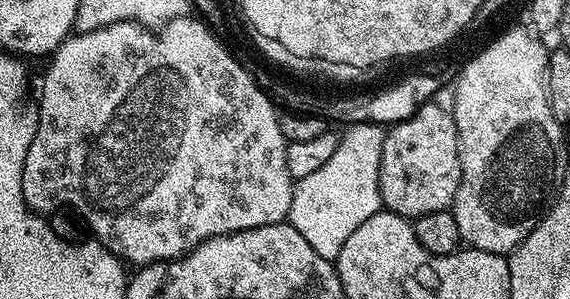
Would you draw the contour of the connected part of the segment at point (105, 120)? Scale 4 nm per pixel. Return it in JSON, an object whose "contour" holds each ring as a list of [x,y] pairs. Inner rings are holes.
{"contour":[[[191,18],[171,19],[156,31],[141,23],[121,21],[96,31],[79,31],[68,35],[67,40],[50,56],[51,64],[43,75],[43,92],[37,98],[39,124],[33,145],[29,145],[29,153],[25,153],[23,170],[23,196],[28,208],[44,217],[60,209],[76,211],[87,223],[90,234],[127,265],[180,259],[207,239],[232,235],[245,229],[257,229],[261,225],[281,223],[291,214],[296,180],[289,173],[288,141],[279,124],[280,112],[259,87],[256,76],[251,76],[231,56],[230,49],[218,39],[220,36],[202,18]]]}

